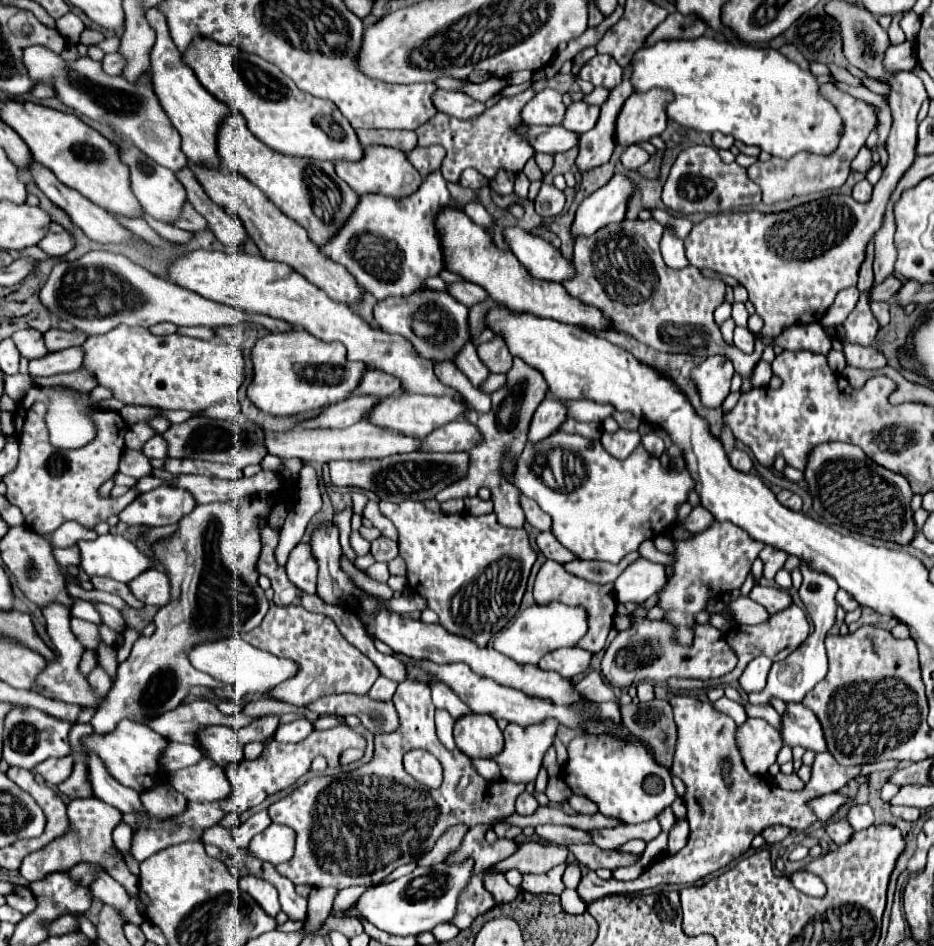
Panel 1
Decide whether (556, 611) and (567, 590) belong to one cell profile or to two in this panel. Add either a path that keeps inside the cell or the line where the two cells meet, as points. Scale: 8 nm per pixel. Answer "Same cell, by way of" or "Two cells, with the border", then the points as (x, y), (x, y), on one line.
Two cells, with the border (536, 603), (547, 604), (551, 601), (558, 601), (569, 605), (584, 606), (588, 611), (589, 628), (584, 637), (578, 642), (578, 645)

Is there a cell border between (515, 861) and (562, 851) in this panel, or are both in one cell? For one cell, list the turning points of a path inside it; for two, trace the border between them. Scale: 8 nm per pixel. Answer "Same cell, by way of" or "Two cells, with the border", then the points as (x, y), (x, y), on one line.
Same cell, by way of (538, 856)

